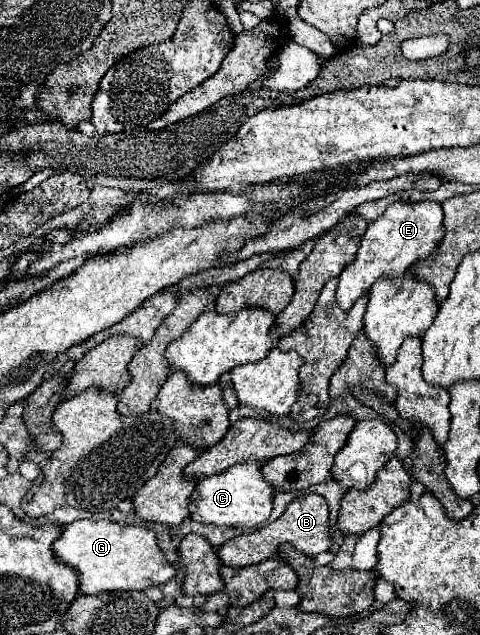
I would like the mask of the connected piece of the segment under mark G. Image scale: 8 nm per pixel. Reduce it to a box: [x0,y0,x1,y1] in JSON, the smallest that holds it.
[53,520,177,594]

